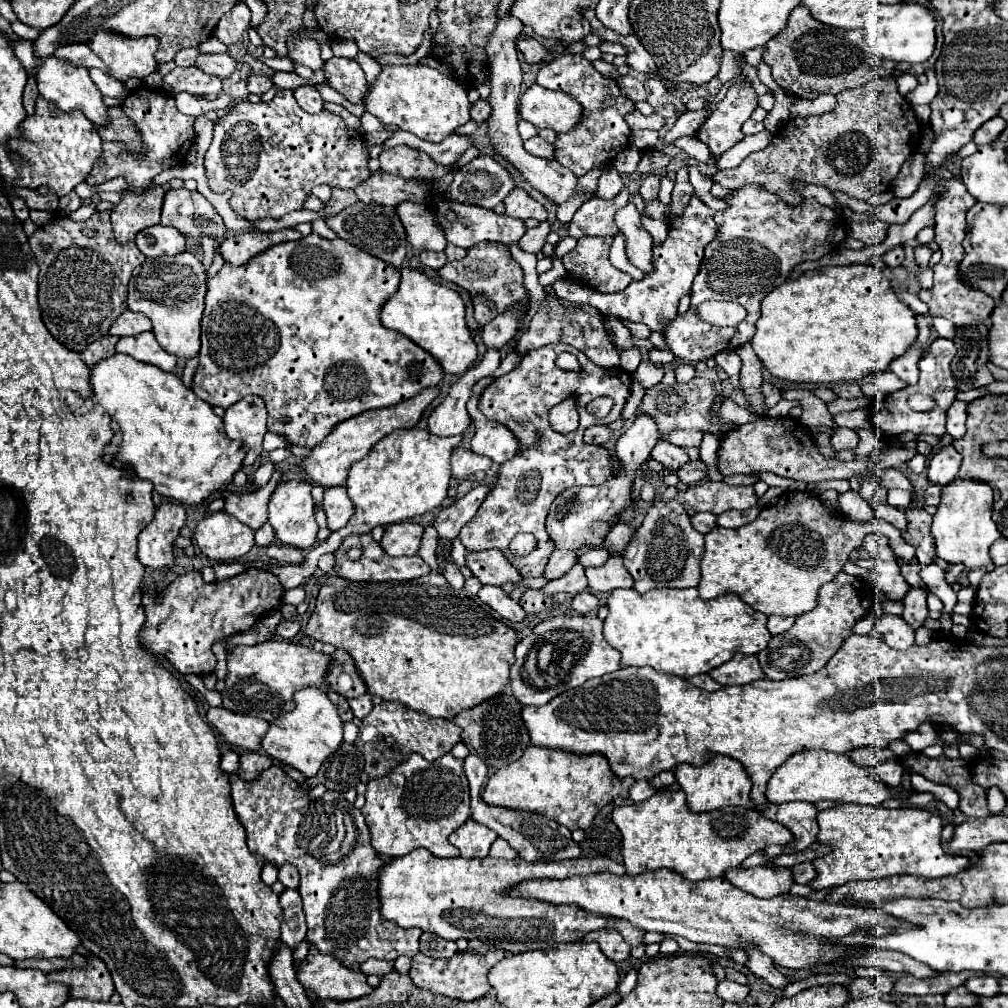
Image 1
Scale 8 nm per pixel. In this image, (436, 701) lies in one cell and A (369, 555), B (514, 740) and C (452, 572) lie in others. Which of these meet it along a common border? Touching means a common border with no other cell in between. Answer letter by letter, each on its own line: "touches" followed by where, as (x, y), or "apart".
A: touches (380, 581)
B: touches (478, 703)
C: touches (450, 584)

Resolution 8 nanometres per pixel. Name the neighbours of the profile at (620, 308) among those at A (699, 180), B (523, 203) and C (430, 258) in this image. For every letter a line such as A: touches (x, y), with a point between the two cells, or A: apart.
A: touches (704, 202)
B: apart
C: apart

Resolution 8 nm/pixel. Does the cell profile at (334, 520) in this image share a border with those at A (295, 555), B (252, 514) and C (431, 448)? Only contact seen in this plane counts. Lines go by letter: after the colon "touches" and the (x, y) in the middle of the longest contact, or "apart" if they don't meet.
A: apart
B: apart
C: touches (353, 509)

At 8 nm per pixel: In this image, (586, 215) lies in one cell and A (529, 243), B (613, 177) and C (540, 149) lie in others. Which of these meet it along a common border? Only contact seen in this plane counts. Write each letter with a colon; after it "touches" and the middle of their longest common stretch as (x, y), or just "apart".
A: apart
B: touches (609, 198)
C: apart

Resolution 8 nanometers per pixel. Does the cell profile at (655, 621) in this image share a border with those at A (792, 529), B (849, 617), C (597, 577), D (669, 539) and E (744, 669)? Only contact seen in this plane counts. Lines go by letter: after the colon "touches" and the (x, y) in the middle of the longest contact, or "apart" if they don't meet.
A: touches (736, 596)
B: touches (764, 647)
C: touches (620, 587)
D: touches (662, 588)
E: touches (730, 659)

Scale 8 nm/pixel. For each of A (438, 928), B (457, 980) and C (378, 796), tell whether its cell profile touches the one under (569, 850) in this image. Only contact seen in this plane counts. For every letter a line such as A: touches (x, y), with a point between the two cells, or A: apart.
A: touches (548, 861)
B: apart
C: touches (468, 786)

